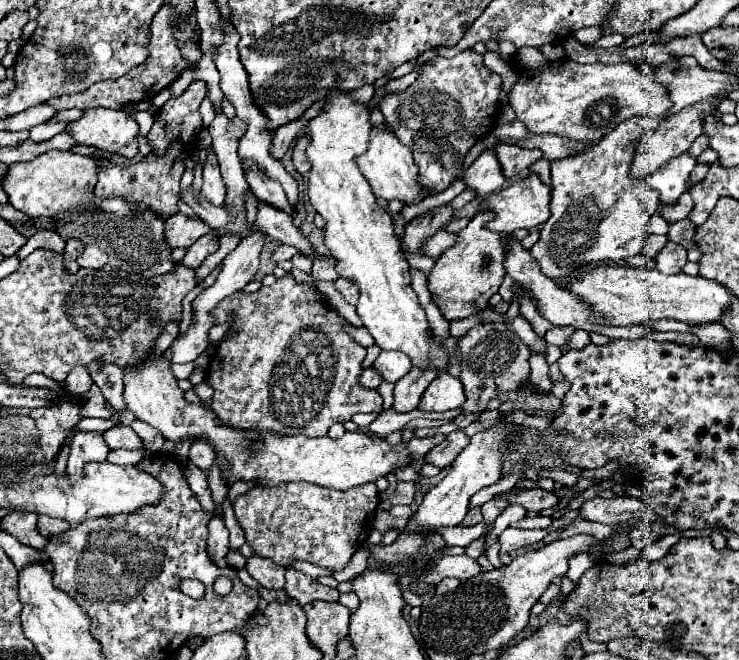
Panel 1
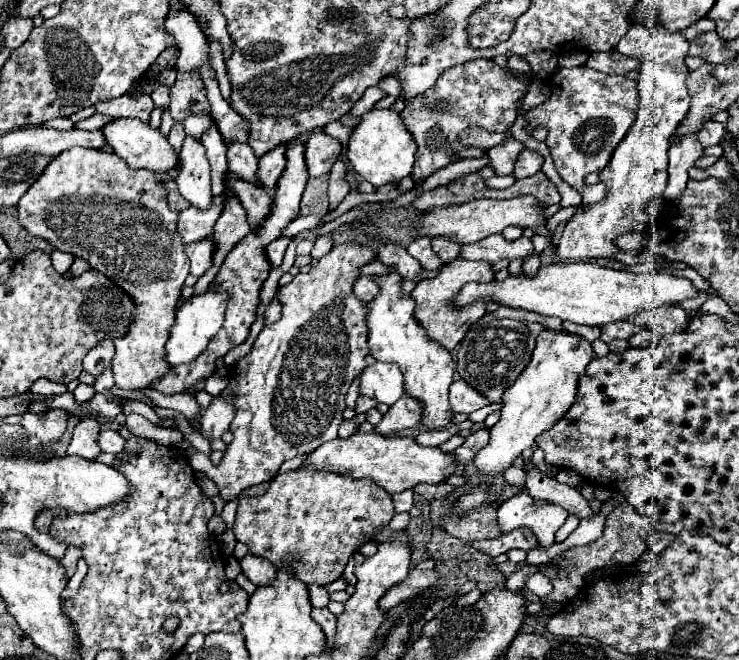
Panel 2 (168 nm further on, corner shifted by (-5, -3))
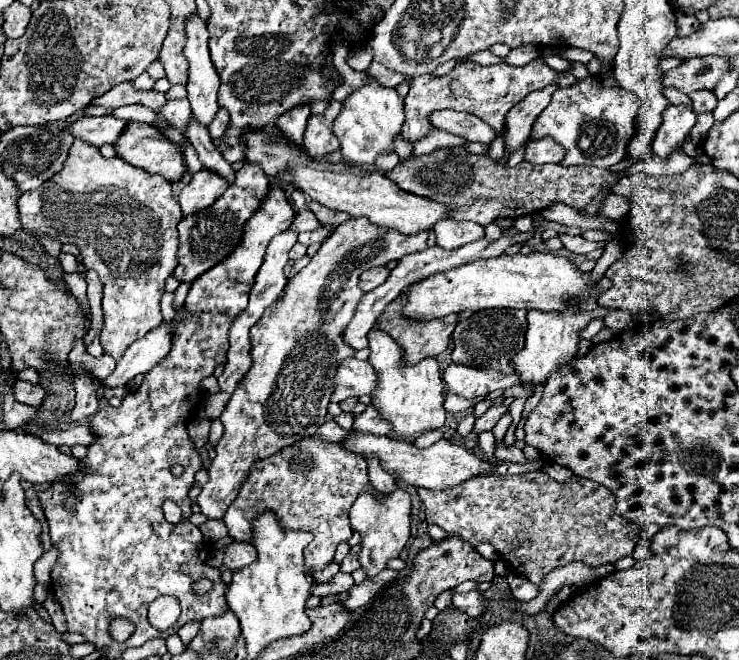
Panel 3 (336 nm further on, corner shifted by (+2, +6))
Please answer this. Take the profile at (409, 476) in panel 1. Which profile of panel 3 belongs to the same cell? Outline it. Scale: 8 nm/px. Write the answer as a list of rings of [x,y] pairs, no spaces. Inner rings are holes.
[[[533,471],[533,473],[523,473],[523,475],[511,475],[511,477],[501,477],[501,475],[487,475],[487,477],[473,477],[471,481],[467,481],[465,485],[457,485],[457,487],[453,487],[453,489],[449,489],[449,491],[429,491],[429,489],[417,489],[417,493],[419,493],[419,499],[421,499],[421,503],[425,505],[425,519],[427,519],[427,523],[431,523],[431,525],[439,525],[441,529],[445,529],[447,533],[455,533],[455,535],[459,535],[459,537],[463,537],[465,541],[469,541],[473,547],[477,547],[479,543],[489,543],[489,545],[493,545],[495,547],[495,551],[499,553],[499,557],[509,565],[509,571],[511,573],[515,573],[515,575],[523,575],[523,577],[527,577],[531,583],[535,583],[535,585],[539,585],[541,581],[543,581],[543,577],[549,573],[549,571],[553,571],[553,569],[557,569],[557,567],[563,567],[563,565],[569,565],[569,563],[573,563],[573,561],[581,561],[581,563],[585,563],[587,567],[599,567],[599,565],[605,565],[605,563],[615,563],[615,561],[619,561],[621,557],[625,557],[625,555],[631,555],[631,551],[633,551],[633,547],[635,547],[635,543],[639,541],[639,535],[641,535],[641,527],[639,525],[633,525],[631,521],[625,521],[623,517],[617,517],[617,513],[613,513],[613,509],[615,509],[615,497],[613,497],[613,493],[609,493],[609,489],[603,489],[603,485],[597,485],[597,483],[593,483],[593,481],[585,481],[585,479],[581,479],[581,477],[571,477],[569,481],[565,481],[565,483],[559,483],[559,481],[555,481],[555,479],[551,479],[547,473],[543,473],[543,471]]]

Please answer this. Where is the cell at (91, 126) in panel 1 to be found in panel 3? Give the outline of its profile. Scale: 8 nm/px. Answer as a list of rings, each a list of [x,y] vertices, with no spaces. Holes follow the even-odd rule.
[[[131,121],[129,129],[125,129],[125,133],[121,135],[121,141],[117,141],[115,149],[117,149],[117,155],[121,159],[125,159],[129,165],[145,169],[147,173],[153,173],[153,175],[161,175],[171,183],[181,181],[183,173],[187,171],[187,165],[183,167],[183,149],[179,145],[171,143],[161,131],[157,131],[155,127],[151,127],[147,123]]]

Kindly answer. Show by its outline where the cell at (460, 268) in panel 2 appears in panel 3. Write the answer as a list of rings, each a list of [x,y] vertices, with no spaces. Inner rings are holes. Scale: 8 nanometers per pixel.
[[[397,297],[393,303],[389,303],[385,309],[383,309],[383,313],[377,317],[377,321],[375,321],[375,329],[381,329],[381,331],[385,331],[385,333],[389,333],[395,341],[397,341],[397,345],[401,347],[401,353],[403,353],[403,367],[407,367],[407,365],[415,365],[417,361],[421,361],[421,359],[425,359],[425,357],[437,357],[439,353],[443,353],[445,349],[447,349],[447,345],[449,345],[449,339],[451,339],[451,333],[453,333],[453,329],[455,329],[455,325],[457,325],[457,315],[449,315],[449,317],[443,317],[441,321],[409,321],[409,319],[405,319],[405,317],[401,317],[399,315],[399,311],[401,311],[401,305],[403,305],[403,299],[401,297]]]

